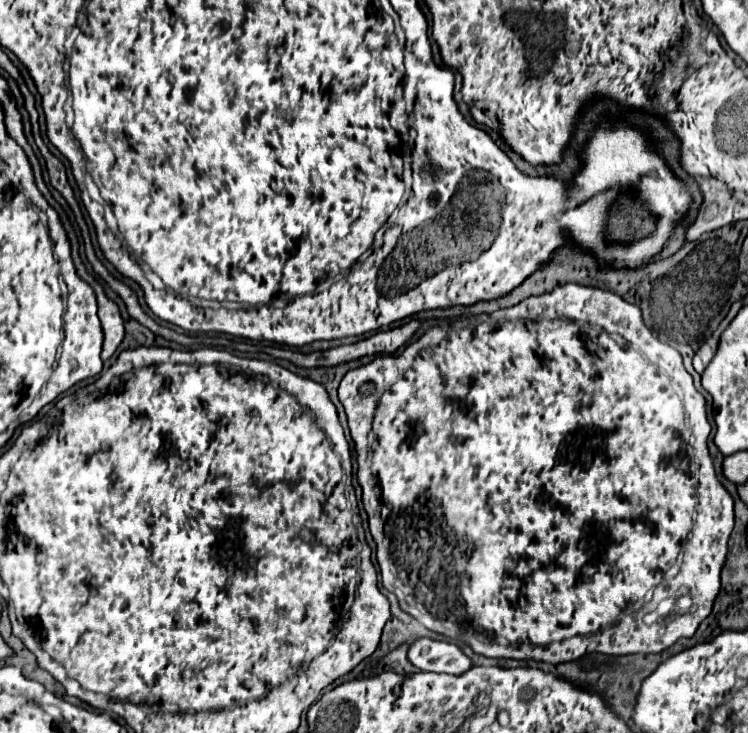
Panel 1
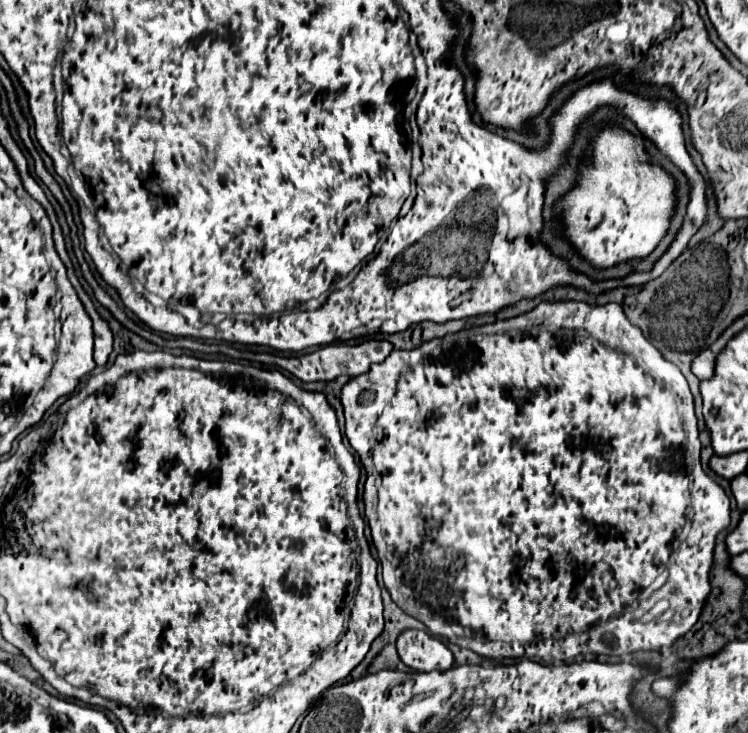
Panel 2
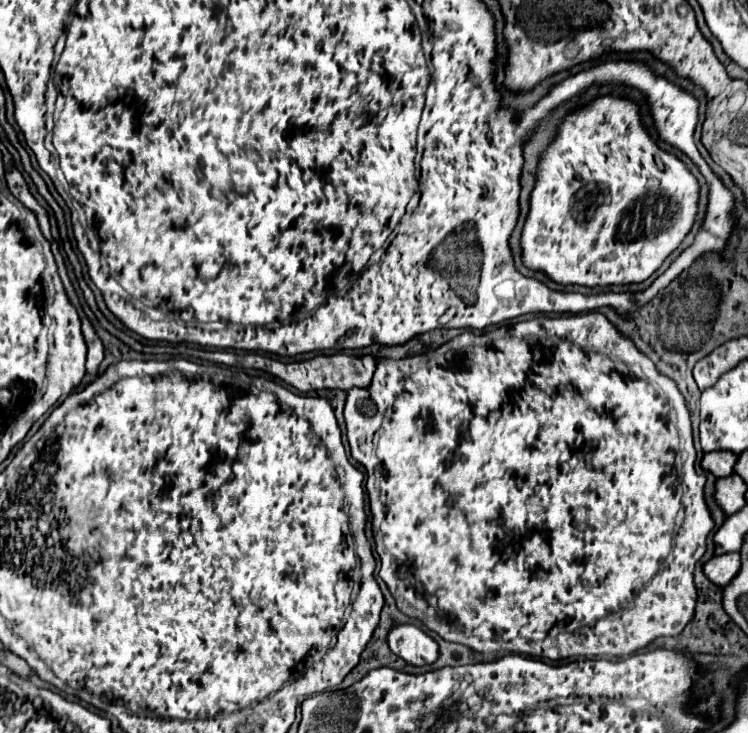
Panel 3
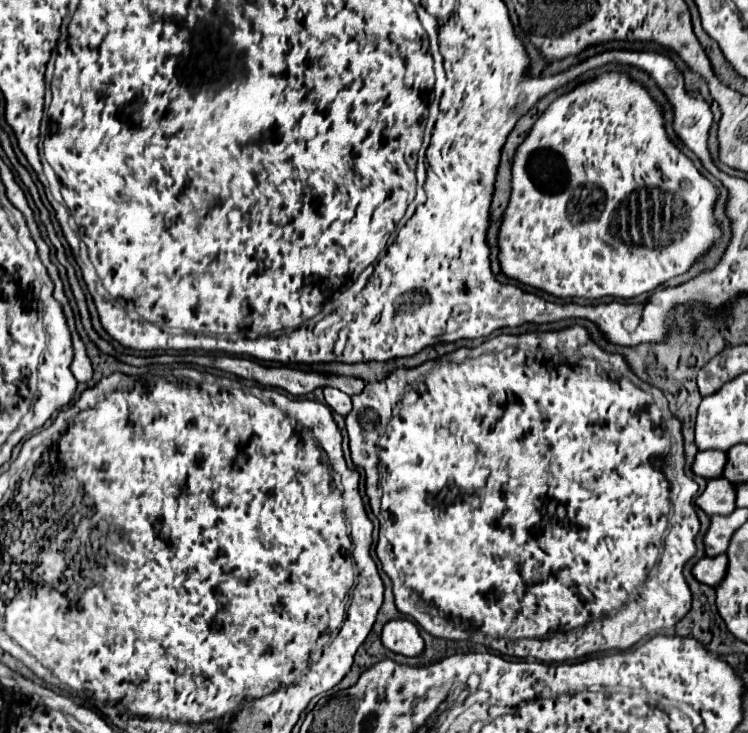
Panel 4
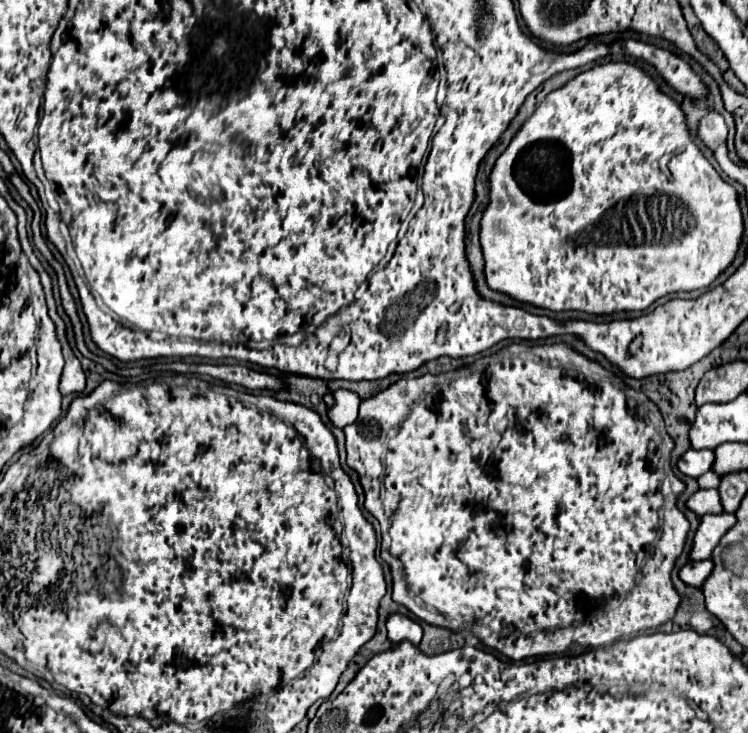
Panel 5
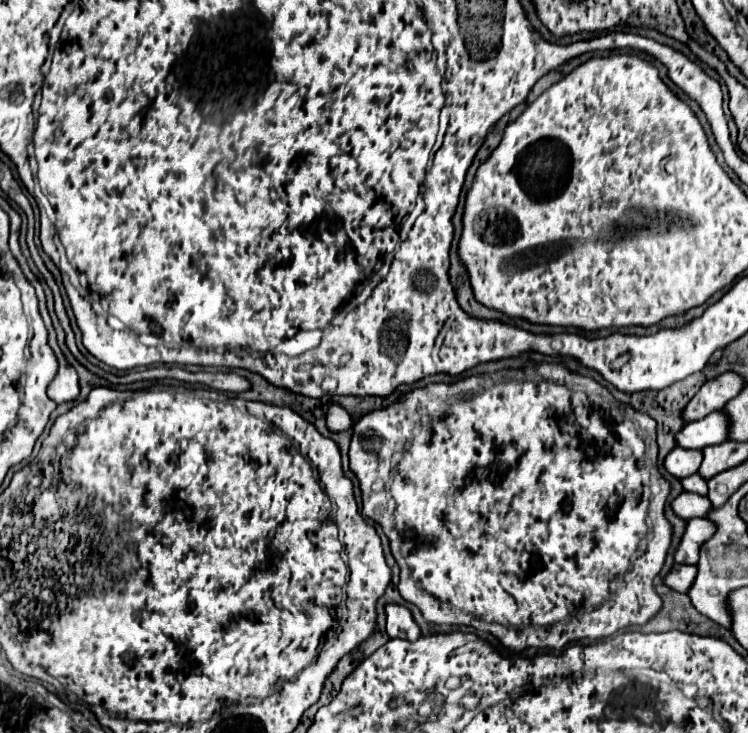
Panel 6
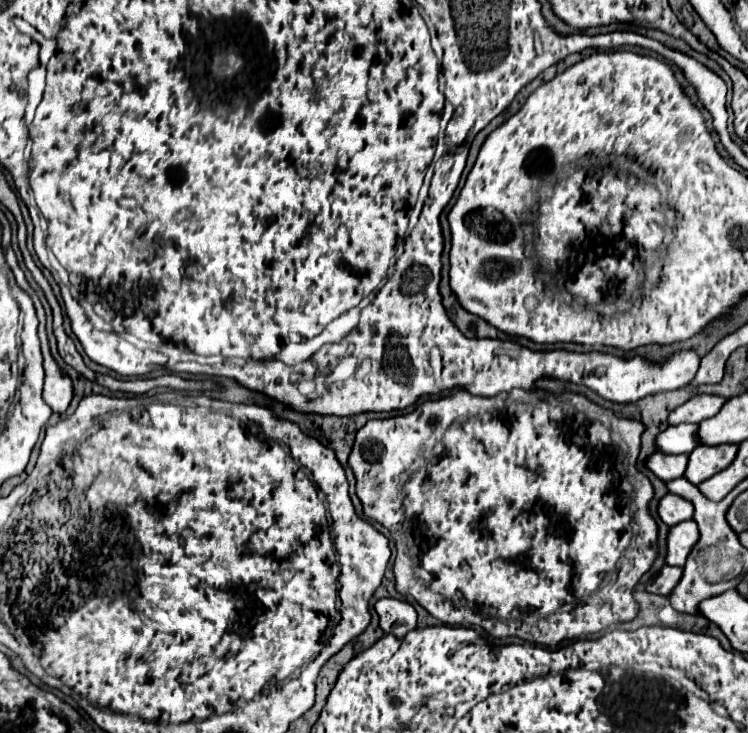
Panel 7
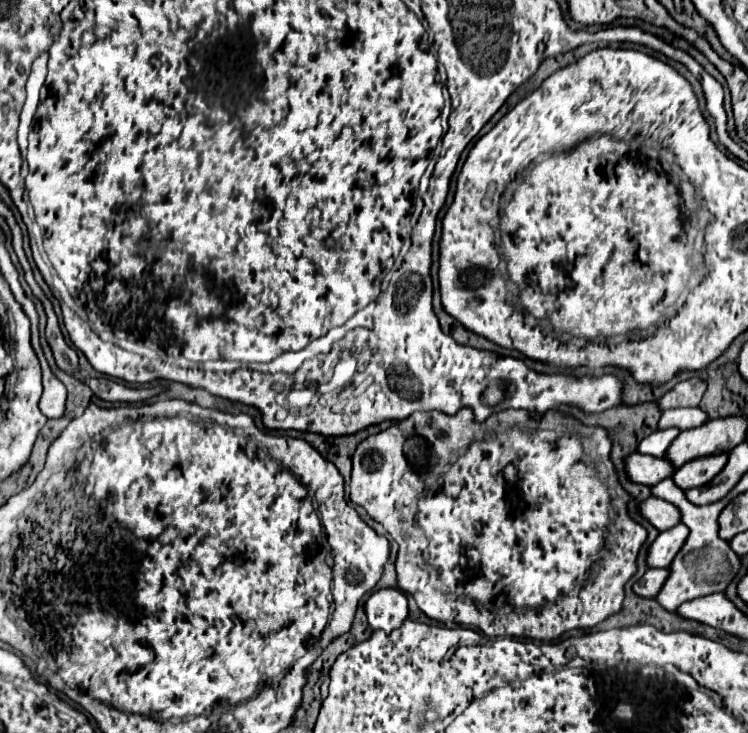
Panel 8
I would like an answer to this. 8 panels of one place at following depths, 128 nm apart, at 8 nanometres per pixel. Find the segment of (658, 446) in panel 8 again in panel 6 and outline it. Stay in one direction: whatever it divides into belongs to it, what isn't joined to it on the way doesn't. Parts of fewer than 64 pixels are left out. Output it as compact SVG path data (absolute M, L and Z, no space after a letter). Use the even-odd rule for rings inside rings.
M720 410L702 420L684 424L676 434L676 446L686 449L702 450L724 440L728 440L728 418Z

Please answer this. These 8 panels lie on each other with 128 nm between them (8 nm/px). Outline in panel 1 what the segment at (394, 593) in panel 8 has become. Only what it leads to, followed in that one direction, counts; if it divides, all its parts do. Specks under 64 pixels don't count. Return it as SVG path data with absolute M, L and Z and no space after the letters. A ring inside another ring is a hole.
M416 638L408 648L408 660L424 672L444 672L444 674L462 674L466 672L472 662L464 656L464 652L444 640L432 640L432 638Z

